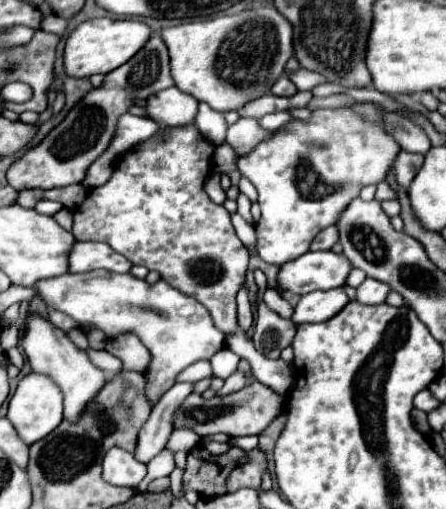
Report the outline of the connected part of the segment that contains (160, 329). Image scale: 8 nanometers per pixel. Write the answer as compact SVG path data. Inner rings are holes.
M89 271L41 279L35 289L49 307L67 313L77 323L91 323L103 329L111 339L119 333L135 333L151 353L149 369L144 373L147 381L145 393L151 405L157 405L161 395L175 385L177 375L185 367L199 359L211 359L225 345L225 335L215 327L207 309L165 281L157 281L149 287L145 281L131 275L125 277L111 271Z

